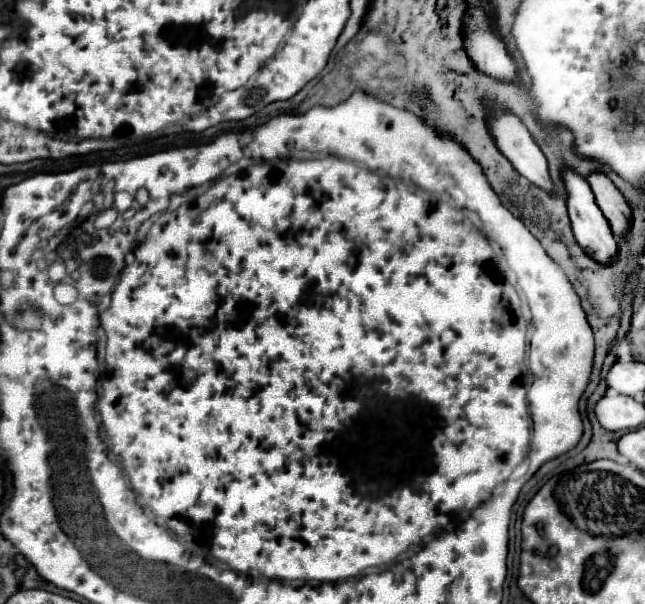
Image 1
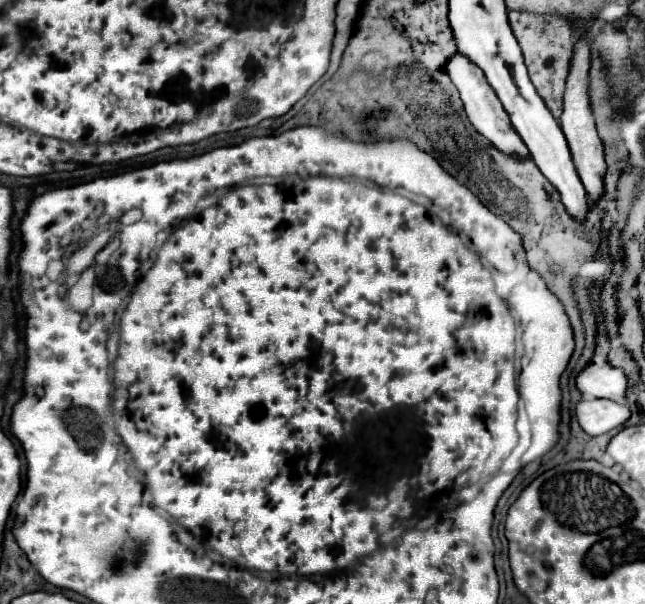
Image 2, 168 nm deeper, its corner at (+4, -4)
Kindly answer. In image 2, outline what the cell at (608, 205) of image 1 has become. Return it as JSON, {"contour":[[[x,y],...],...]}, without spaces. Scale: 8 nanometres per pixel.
{"contour":[[[579,41],[575,45],[575,55],[573,55],[573,61],[571,61],[571,73],[567,77],[567,89],[565,89],[565,111],[561,115],[561,129],[567,137],[567,143],[569,143],[569,149],[571,149],[571,155],[573,155],[573,163],[577,167],[577,173],[581,177],[581,183],[589,195],[589,199],[595,203],[603,197],[605,193],[605,183],[603,183],[603,177],[605,177],[605,171],[607,171],[607,165],[605,165],[605,159],[603,159],[603,145],[601,145],[601,139],[595,131],[595,121],[593,121],[593,115],[591,115],[591,109],[589,109],[589,95],[587,95],[587,71],[589,71],[589,45],[585,41]]]}

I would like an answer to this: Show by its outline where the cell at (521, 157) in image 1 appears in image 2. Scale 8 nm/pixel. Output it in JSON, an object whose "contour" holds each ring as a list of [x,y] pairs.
{"contour":[[[455,53],[455,57],[451,57],[451,61],[447,63],[447,73],[451,77],[451,81],[455,83],[455,87],[459,89],[461,93],[461,101],[465,103],[465,111],[467,111],[467,117],[471,121],[471,125],[483,135],[487,137],[495,149],[499,149],[501,153],[507,153],[507,155],[515,155],[515,157],[521,157],[521,159],[527,159],[529,157],[529,149],[525,147],[523,139],[517,135],[517,131],[513,129],[511,121],[509,121],[509,113],[503,109],[499,97],[495,95],[495,91],[491,89],[491,85],[487,83],[485,75],[481,73],[481,69],[477,65],[473,65],[471,61],[467,61],[463,55]]]}

